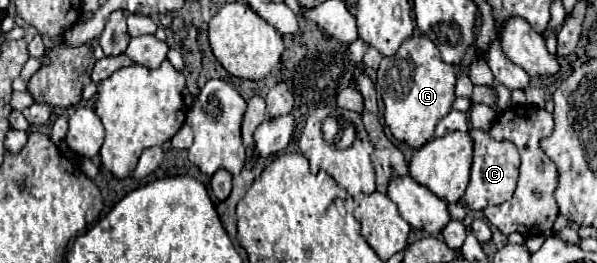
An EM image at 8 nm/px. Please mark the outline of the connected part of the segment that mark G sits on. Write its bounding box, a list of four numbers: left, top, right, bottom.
[376,36,456,150]

